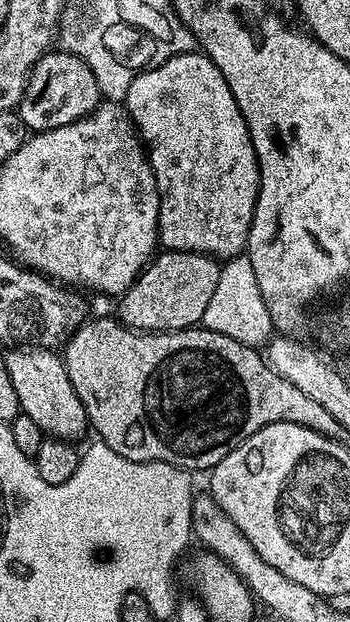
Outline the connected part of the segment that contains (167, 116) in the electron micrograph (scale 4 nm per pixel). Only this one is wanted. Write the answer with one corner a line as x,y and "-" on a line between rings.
194,50
173,56
158,68
148,68
133,77
123,107
141,137
159,190
157,238
162,249
171,252
202,252
204,256
230,258
242,255
249,243
249,231
261,185
255,146
245,116
231,94
231,86
208,56

